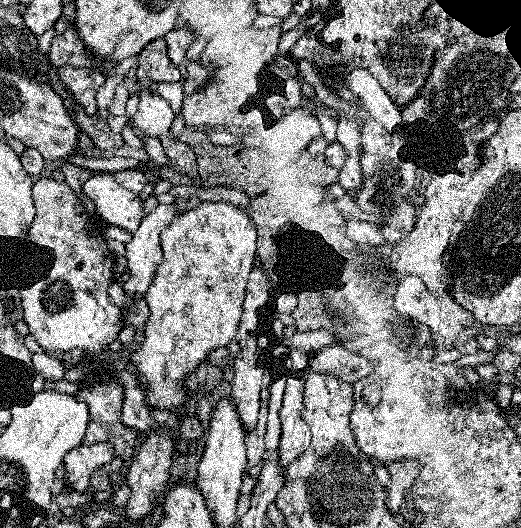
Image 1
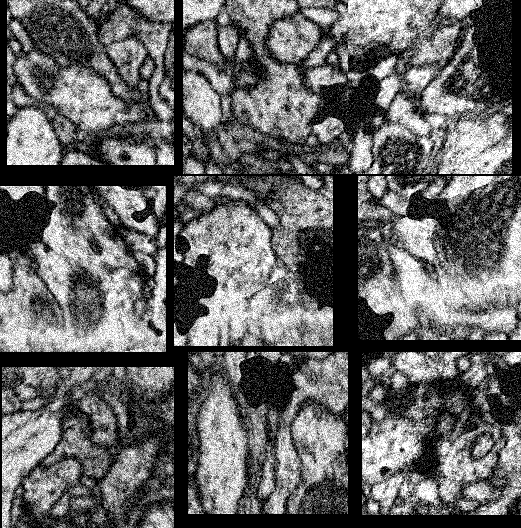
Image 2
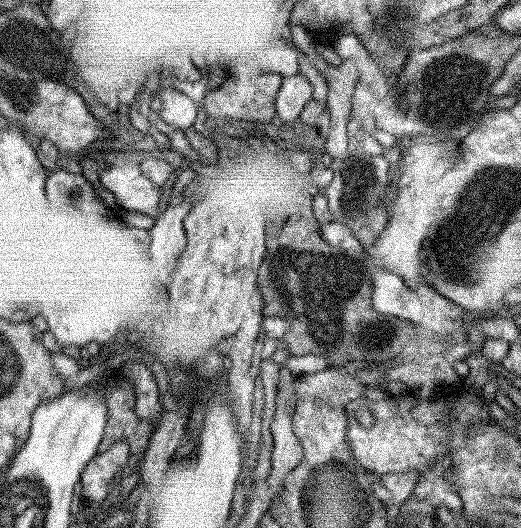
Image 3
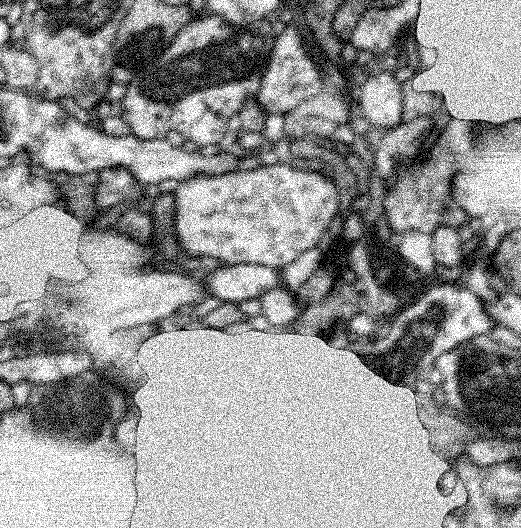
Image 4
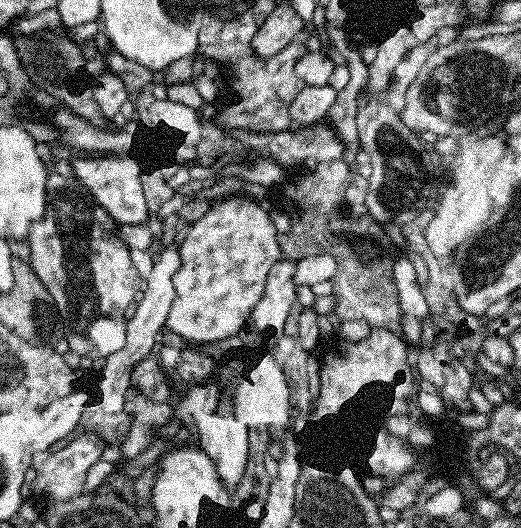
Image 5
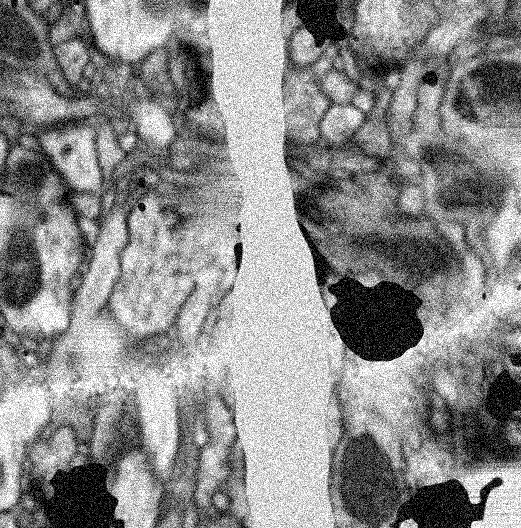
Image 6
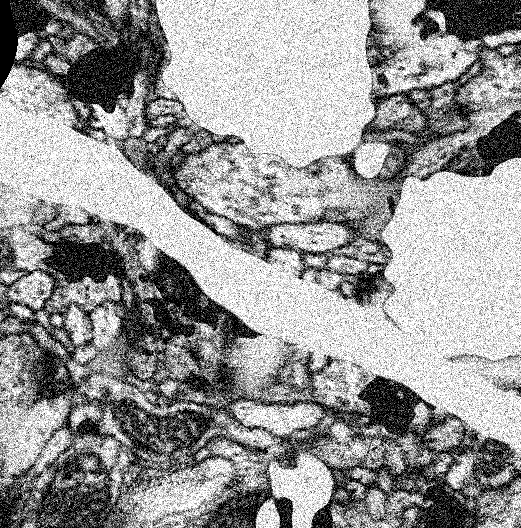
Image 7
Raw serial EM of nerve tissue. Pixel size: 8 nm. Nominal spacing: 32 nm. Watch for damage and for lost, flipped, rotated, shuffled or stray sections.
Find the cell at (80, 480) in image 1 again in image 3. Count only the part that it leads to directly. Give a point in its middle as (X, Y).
(95, 481)

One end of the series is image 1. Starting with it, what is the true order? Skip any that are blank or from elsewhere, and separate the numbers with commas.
1, 3, 2, 6, 5, 7, 4

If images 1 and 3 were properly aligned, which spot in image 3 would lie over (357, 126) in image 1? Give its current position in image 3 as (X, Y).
(345, 94)

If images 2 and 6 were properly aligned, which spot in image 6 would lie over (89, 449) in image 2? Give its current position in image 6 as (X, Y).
(76, 417)

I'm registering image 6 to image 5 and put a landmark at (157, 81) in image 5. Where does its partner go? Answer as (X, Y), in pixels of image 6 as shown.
(135, 73)

